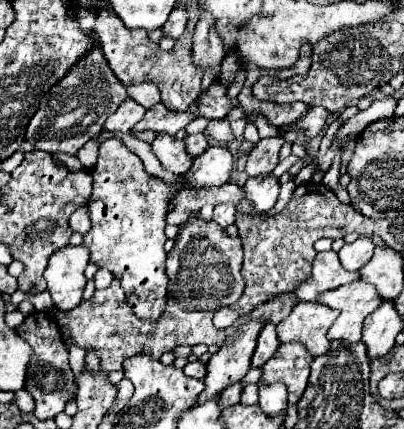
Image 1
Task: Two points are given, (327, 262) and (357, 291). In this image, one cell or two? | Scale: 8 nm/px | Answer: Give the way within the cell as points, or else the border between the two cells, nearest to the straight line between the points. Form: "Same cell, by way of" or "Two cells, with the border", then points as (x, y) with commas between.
Two cells, with the border (316, 302), (321, 293), (360, 280)

